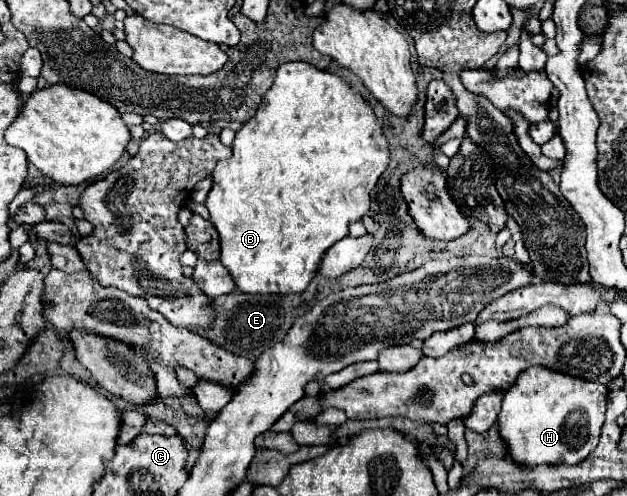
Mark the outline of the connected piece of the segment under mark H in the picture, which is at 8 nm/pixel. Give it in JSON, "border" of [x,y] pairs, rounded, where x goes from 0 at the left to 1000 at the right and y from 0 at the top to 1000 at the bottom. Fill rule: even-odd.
{"border":[[[847,738],[805,790],[796,831],[796,867],[812,915],[828,935],[917,935],[952,899],[965,851],[968,778],[892,754],[869,738]]]}

